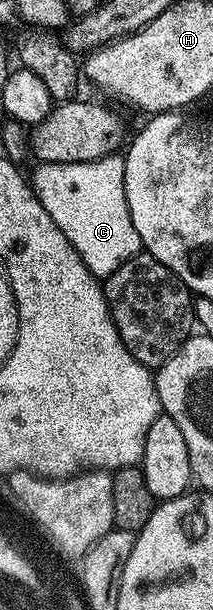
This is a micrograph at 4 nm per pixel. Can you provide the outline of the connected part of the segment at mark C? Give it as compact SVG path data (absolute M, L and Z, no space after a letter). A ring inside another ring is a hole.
M120 153L108 154L105 158L90 162L42 162L34 165L31 185L33 194L43 204L47 216L55 220L59 232L67 236L67 240L79 252L83 264L99 280L113 274L127 260L142 253L143 247L139 240L139 232L135 232L135 224L131 224L131 212L127 208L127 196L123 184L125 160Z

